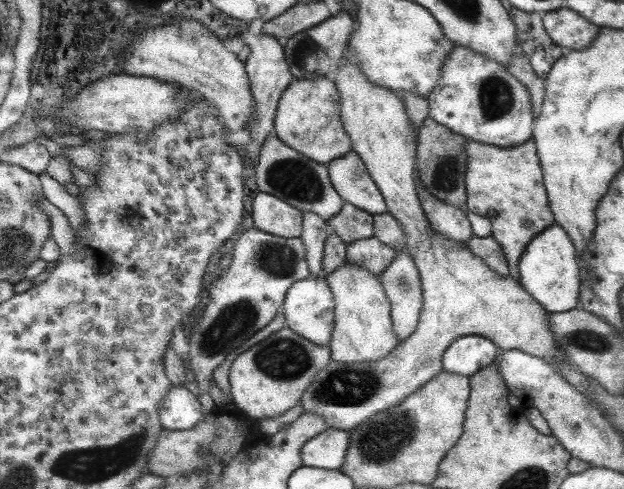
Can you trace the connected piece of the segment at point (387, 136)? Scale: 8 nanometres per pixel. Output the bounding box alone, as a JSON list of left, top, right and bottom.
[300,61,589,431]

